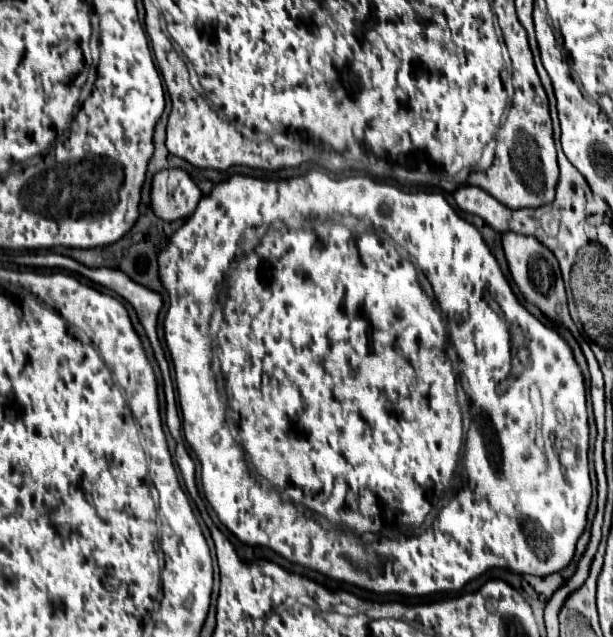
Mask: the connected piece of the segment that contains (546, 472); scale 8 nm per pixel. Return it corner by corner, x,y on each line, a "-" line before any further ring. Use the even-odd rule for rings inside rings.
310,172
310,174
306,174
306,176
302,176
302,178
296,178
296,180
290,180
290,182
284,182
284,180
280,180
280,182
272,182
272,180
258,180
258,178
250,178
250,176
240,176
240,174
236,174
236,176
232,176
232,178
230,178
230,180
228,180
228,182
222,182
222,184
218,184
218,186
214,186
214,190
212,190
212,194
210,194
210,196
206,196
206,198
202,198
202,200
200,200
200,204
198,204
198,208
196,208
196,212
194,212
194,214
192,214
192,216
190,216
190,218
188,218
188,222
186,222
186,224
184,224
184,226
182,226
182,228
180,228
180,230
178,230
178,232
176,232
176,234
174,234
174,236
172,236
172,238
170,238
170,244
168,244
168,246
166,246
166,248
164,248
164,250
162,250
162,252
160,252
160,254
158,254
158,264
160,264
160,280
162,280
162,284
164,284
164,286
166,286
166,290
168,290
168,292
170,292
170,308
168,308
168,312
166,312
166,322
168,322
168,324
166,324
166,326
164,326
164,332
166,332
166,342
168,342
168,350
170,350
170,356
172,356
172,362
174,362
174,372
176,372
176,388
178,388
178,398
180,398
180,408
182,408
182,426
184,426
184,436
186,436
186,442
188,442
188,444
190,444
190,446
192,446
192,450
194,450
194,452
196,452
196,456
198,456
198,460
200,460
200,464
202,464
202,486
204,486
204,492
206,492
206,498
208,498
208,502
210,502
210,504
212,504
212,508
214,508
214,510
216,510
216,514
218,514
218,518
220,518
220,522
222,522
222,524
226,524
226,528
228,528
228,530
230,530
230,532
232,532
232,534
234,534
234,536
236,536
236,538
238,538
238,540
242,540
242,542
246,542
246,544
252,544
252,546
266,546
266,548
272,548
272,550
274,550
274,552
278,552
278,554
282,554
282,556
284,556
284,558
288,558
288,560
290,560
290,562
296,562
296,564
302,564
302,566
306,566
306,568
312,568
312,570
318,570
318,572
322,572
322,574
328,574
328,576
332,576
332,578
336,578
336,580
340,580
340,582
348,582
348,584
356,584
356,586
360,586
360,588
366,588
366,590
372,590
372,592
398,592
398,594
406,594
406,596
428,596
428,594
434,594
434,592
454,592
454,590
460,590
460,588
462,588
462,586
464,586
464,584
466,584
466,582
470,582
470,580
474,580
474,578
476,578
476,576
480,576
480,574
482,574
482,572
486,572
486,570
488,570
488,568
492,568
492,566
498,566
498,568
508,568
508,570
512,570
512,572
518,572
518,574
534,574
534,576
548,576
548,574
552,574
552,572
558,572
558,570
562,570
562,568
564,568
564,566
566,566
566,564
568,564
568,562
570,562
570,560
572,560
572,556
574,556
574,548
576,548
576,540
578,540
578,536
580,536
580,534
582,534
582,530
584,530
584,526
586,526
586,512
588,512
588,504
590,504
590,496
592,496
592,484
590,484
590,476
588,476
588,414
586,414
586,394
584,394
584,378
582,378
582,372
580,372
580,368
578,368
578,364
576,364
576,362
574,362
574,356
572,356
572,350
570,350
570,348
568,348
568,344
566,344
566,342
564,342
564,340
562,340
562,338
560,338
560,336
558,336
558,334
556,334
556,332
554,332
554,330
552,330
552,328
546,328
546,326
544,326
544,324
542,324
542,322
538,322
538,320
536,320
536,318
534,318
534,316
532,316
532,314
530,314
530,312
528,312
528,310
526,310
526,308
524,308
524,306
522,306
522,304
520,304
520,302
518,302
518,298
516,298
516,296
514,296
514,292
512,292
512,288
511,288
511,287
510,287
510,284
508,284
508,280
506,280
506,278
504,278
504,274
502,274
502,270
500,270
500,266
498,266
498,262
496,262
496,258
494,258
494,256
492,256
492,252
490,252
490,250
488,250
488,246
486,246
486,244
484,244
484,240
482,240
482,236
480,236
480,234
478,234
478,230
476,230
476,228
474,228
474,226
472,226
472,224
470,224
470,222
466,222
466,220
464,220
464,218
460,218
460,216
458,216
458,214
456,214
456,210
454,210
454,208
452,208
452,206
450,206
450,204
448,204
448,202
442,202
442,198
444,198
444,196
442,196
442,194
408,194
408,192
400,192
400,190
398,190
398,188
394,188
394,186
388,186
388,184
376,184
376,182
374,182
374,180
370,180
370,178
366,178
366,176
350,176
350,178
344,178
344,180
332,180
332,178
328,178
328,176
326,176
326,174
320,174
320,172
-
334,214
340,214
340,216
354,216
354,218
358,218
358,220
360,220
360,222
362,222
362,224
366,224
366,226
372,226
372,230
384,230
384,232
386,232
386,234
388,234
388,236
378,236
378,234
374,234
374,232
366,232
366,234
360,234
360,236
358,236
358,234
356,234
356,232
352,232
352,230
348,230
348,228
346,228
346,230
340,230
340,226
334,226
334,224
330,224
330,222
318,222
318,218
320,218
320,216
334,216
-
292,218
294,218
294,220
304,220
304,222
314,222
314,220
316,220
316,222
314,222
314,224
312,224
312,226
304,226
304,228
302,228
302,230
298,230
298,232
294,232
294,230
292,230
292,232
290,232
290,230
288,230
288,232
280,232
280,230
274,230
274,228
270,228
270,230
268,230
268,234
266,234
266,236
264,236
264,240
262,240
262,244
260,244
260,248
258,248
258,250
256,250
256,252
254,252
254,254
250,254
250,256
246,256
246,258
244,258
244,260
246,260
246,262
244,262
244,260
242,260
242,262
240,262
240,268
236,268
236,270
232,270
232,274
230,274
230,276
228,276
228,284
230,284
230,290
228,290
228,300
226,300
226,304
224,304
224,324
222,324
222,328
220,328
220,332
218,332
218,336
220,336
220,350
222,350
222,356
220,356
220,362
222,362
222,372
224,372
224,378
226,378
226,384
228,384
228,406
230,406
230,408
232,408
232,410
234,410
234,412
236,412
236,416
238,416
238,418
240,418
240,438
242,438
242,446
244,446
244,448
246,448
246,452
248,452
248,456
250,456
250,460
252,460
252,464
254,464
254,466
256,466
256,472
258,472
258,474
260,474
260,476
266,476
266,478
268,478
268,480
272,480
272,482
274,482
274,486
276,486
276,488
278,488
278,490
280,490
280,492
288,492
288,494
290,494
290,496
292,496
292,500
294,500
294,502
296,502
296,504
300,504
300,502
298,502
298,500
296,500
296,498
294,498
294,494
292,494
292,490
294,490
294,492
304,492
304,494
314,494
314,496
318,496
318,498
322,498
322,502
324,502
324,508
326,508
326,510
324,510
324,516
326,516
326,518
328,518
328,520
330,520
330,522
334,522
334,520
332,520
332,518
340,518
340,520
342,520
342,522
344,522
344,524
346,524
346,526
348,526
348,528
350,528
350,530
356,530
356,532
350,532
350,530
338,530
338,528
334,528
334,526
330,526
330,528
326,528
326,526
322,526
322,524
320,524
320,520
318,520
318,516
310,516
310,514
304,514
304,512
302,512
302,508
298,508
298,506
296,506
296,504
290,504
290,500
284,500
284,498
282,498
282,496
278,496
278,494
276,494
276,492
274,492
274,490
270,490
270,488
266,488
266,486
262,486
262,484
260,484
260,482
258,482
258,480
256,480
256,476
254,476
254,472
252,472
252,470
250,470
250,468
248,468
248,466
246,466
246,458
244,458
244,450
242,450
242,446
240,446
240,444
238,444
238,442
236,442
236,440
234,440
234,438
232,438
232,434
230,434
230,428
228,428
228,426
226,426
226,416
224,416
224,410
226,410
226,392
224,392
224,390
222,390
222,386
218,386
218,382
216,382
216,378
214,378
214,374
212,374
212,370
210,370
210,368
212,368
212,344
214,344
214,338
212,338
212,336
210,336
210,332
208,332
208,330
210,330
210,318
212,318
212,314
214,314
214,306
216,306
216,294
218,294
218,290
222,290
222,288
224,288
224,278
226,278
226,274
228,274
228,270
230,270
230,266
232,266
232,262
234,262
234,260
236,260
236,256
240,256
240,254
242,254
242,246
240,246
240,242
242,242
242,238
244,238
244,230
246,230
246,226
250,226
250,228
254,228
254,226
256,226
256,228
260,228
260,226
268,226
268,224
272,224
272,220
292,220
-
394,242
398,242
398,244
400,244
400,246
402,246
402,248
406,248
406,252
408,252
408,254
410,254
410,256
412,256
412,258
414,258
414,262
416,262
416,266
418,266
418,270
420,270
420,272
422,272
422,274
424,274
424,276
426,276
426,278
428,278
428,280
430,280
430,284
432,284
432,290
434,290
434,296
436,296
436,302
438,302
438,306
439,306
439,308
440,308
440,310
442,310
442,312
446,312
446,316
448,316
448,328
444,328
444,322
442,322
442,314
440,314
440,312
438,312
438,306
436,306
436,304
434,304
434,298
430,298
430,296
428,296
428,294
426,294
426,292
424,292
424,288
422,288
422,286
420,286
420,282
418,282
418,272
416,272
416,268
414,268
414,264
410,264
410,260
406,260
406,258
400,258
400,254
398,254
398,250
396,250
396,248
394,248
-
370,318
372,318
372,332
370,332
370,328
366,328
366,322
370,322
-
458,380
459,380
459,381
460,381
460,382
461,382
461,384
462,384
462,388
464,388
464,392
466,392
466,396
468,396
468,400
470,400
470,408
468,408
468,412
470,412
470,416
472,416
472,424
470,424
470,428
468,428
468,434
466,434
466,446
464,446
464,454
462,454
462,460
460,460
460,440
462,440
462,412
460,412
460,406
458,406
458,404
456,404
456,398
454,398
454,396
456,396
456,390
454,390
454,384
457,384
457,381
458,381
-
554,454
558,454
558,466
554,466
554,460
552,460
552,456
554,456
-
458,460
460,460
460,462
462,462
462,482
464,482
464,484
462,484
462,486
460,486
460,490
458,490
458,492
456,492
456,494
454,494
454,496
452,496
452,498
450,498
450,500
448,500
448,502
446,502
446,500
444,500
444,502
442,502
442,506
440,506
440,512
438,512
438,516
436,516
436,520
434,520
434,522
432,522
432,526
428,526
428,528
426,528
426,530
422,530
422,534
410,534
410,536
400,536
400,538
398,538
398,540
388,540
388,538
382,538
382,540
378,540
378,542
372,542
372,546
374,546
374,547
371,547
371,546
369,546
369,548
368,548
368,547
364,547
364,546
363,546
363,545
361,545
361,544
358,544
358,543
355,543
355,544
353,544
353,545
351,545
351,544
350,544
350,540
356,540
356,542
360,542
360,540
362,540
362,538
360,538
360,536
358,536
358,532
360,532
360,534
364,534
364,532
382,532
382,526
384,526
384,524
386,524
386,520
388,520
388,518
390,518
390,516
388,516
388,514
392,514
392,516
394,516
394,518
396,518
396,522
398,522
398,524
400,524
400,526
410,526
410,528
416,528
416,526
420,526
420,524
422,524
422,522
424,522
424,521
425,521
425,518
426,518
426,517
427,517
427,515
428,515
428,514
429,514
429,513
430,513
430,511
431,511
431,509
432,509
432,500
434,500
434,496
438,496
438,494
440,494
440,492
442,492
442,488
444,488
444,486
446,486
446,484
448,484
448,478
450,478
450,472
454,472
454,470
458,470

